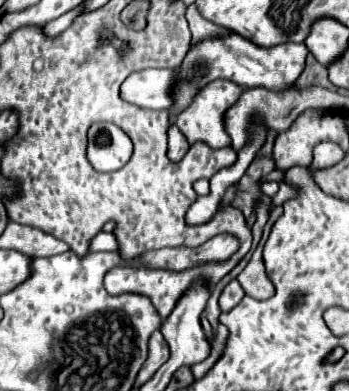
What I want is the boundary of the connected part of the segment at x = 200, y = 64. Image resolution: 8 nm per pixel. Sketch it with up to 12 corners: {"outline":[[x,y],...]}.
{"outline":[[236,33],[202,39],[176,71],[168,121],[216,79],[282,91],[304,43],[274,49]]}

